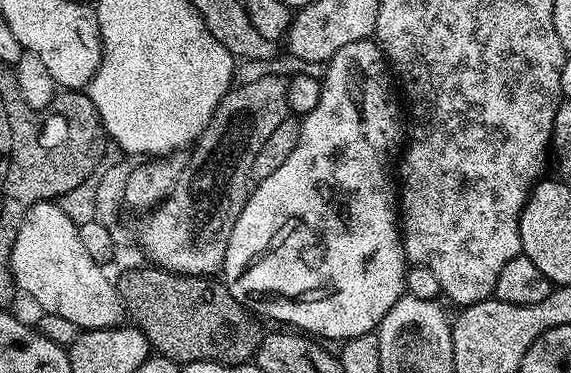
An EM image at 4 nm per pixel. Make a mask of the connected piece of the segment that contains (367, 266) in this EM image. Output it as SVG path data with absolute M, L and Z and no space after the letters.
M371 39L353 41L353 45L345 45L345 49L337 49L335 56L326 64L327 72L321 75L323 84L321 103L317 105L317 109L302 116L299 124L299 140L291 158L285 161L285 165L281 165L281 169L277 169L277 173L269 173L269 177L258 180L254 184L253 190L247 196L247 204L243 206L233 225L233 233L229 237L229 245L223 258L222 274L226 282L233 285L231 290L233 297L241 300L248 299L253 307L255 302L254 310L264 311L269 318L279 322L276 324L290 325L300 332L310 333L324 340L346 341L358 335L372 334L385 317L385 313L389 313L389 309L393 309L393 305L405 293L403 282L407 276L409 260L403 253L401 215L397 210L397 183L396 180L395 183L391 180L391 150L399 143L399 103L391 92L392 80L390 78L387 80L383 76L384 63L383 50Z

